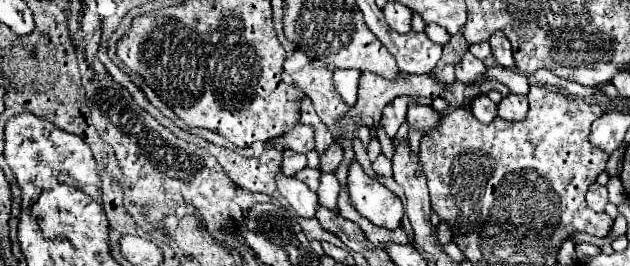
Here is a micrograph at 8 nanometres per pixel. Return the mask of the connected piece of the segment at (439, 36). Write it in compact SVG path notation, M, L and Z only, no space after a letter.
M426 26L426 30L424 30L426 34L428 34L428 38L432 40L432 42L436 42L436 44L448 44L448 40L450 40L450 34L448 34L448 30L444 30L442 26Z

